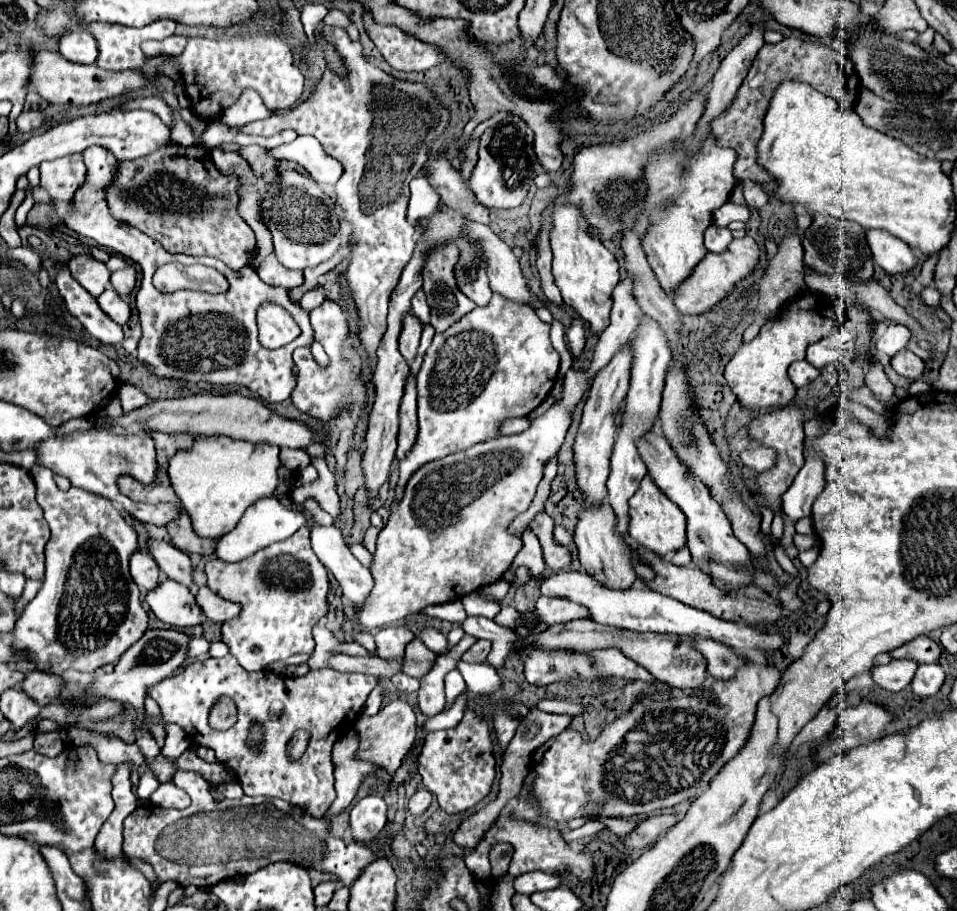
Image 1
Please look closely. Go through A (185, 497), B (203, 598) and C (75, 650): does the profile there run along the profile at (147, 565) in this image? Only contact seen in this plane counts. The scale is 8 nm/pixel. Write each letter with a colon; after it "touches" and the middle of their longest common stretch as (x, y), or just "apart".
A: apart
B: apart
C: touches (131, 574)

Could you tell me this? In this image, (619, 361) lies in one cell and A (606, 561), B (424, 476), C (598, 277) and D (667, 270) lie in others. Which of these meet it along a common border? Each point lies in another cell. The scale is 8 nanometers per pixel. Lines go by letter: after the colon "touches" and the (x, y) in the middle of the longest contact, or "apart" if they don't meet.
A: touches (594, 506)
B: touches (607, 363)
C: apart
D: apart

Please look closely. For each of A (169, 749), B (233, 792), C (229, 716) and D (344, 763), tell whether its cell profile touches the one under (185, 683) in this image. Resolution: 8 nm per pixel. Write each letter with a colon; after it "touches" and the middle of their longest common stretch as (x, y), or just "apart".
A: touches (182, 730)
B: touches (241, 787)
C: touches (214, 704)
D: touches (333, 770)

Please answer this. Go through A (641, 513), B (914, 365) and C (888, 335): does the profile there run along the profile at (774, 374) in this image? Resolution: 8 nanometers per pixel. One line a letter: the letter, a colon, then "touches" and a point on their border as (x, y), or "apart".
A: apart
B: apart
C: apart

